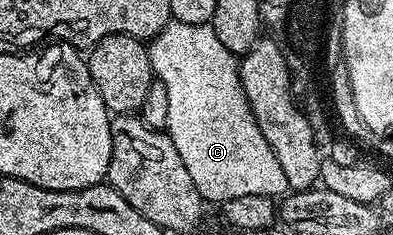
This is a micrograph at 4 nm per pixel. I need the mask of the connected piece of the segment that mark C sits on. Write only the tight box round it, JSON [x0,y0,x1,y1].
[147,19,288,202]

